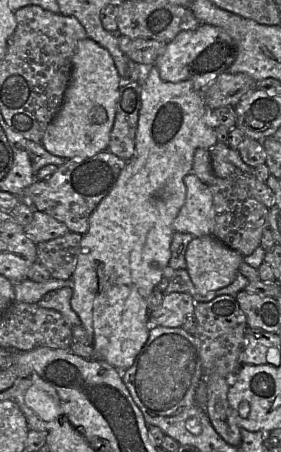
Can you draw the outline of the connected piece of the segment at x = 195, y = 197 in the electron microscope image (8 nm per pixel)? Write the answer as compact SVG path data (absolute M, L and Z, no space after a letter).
M196 175L184 177L186 187L185 203L173 221L175 232L189 233L195 237L213 236L213 197L207 184Z

